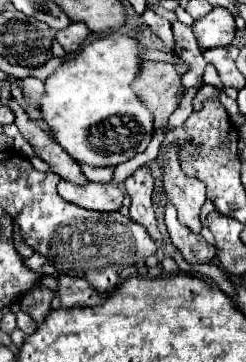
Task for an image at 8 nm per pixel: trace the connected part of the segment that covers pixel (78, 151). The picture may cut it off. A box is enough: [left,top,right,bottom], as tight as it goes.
[40,32,154,166]

